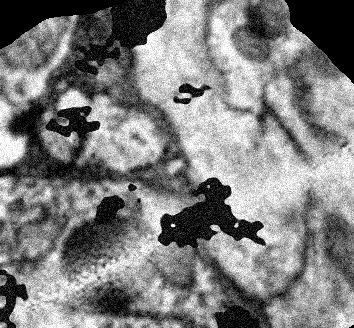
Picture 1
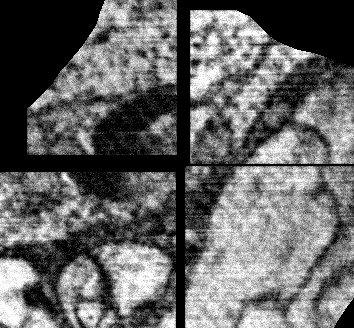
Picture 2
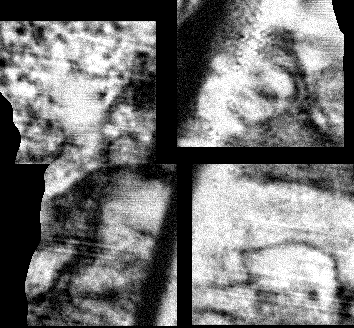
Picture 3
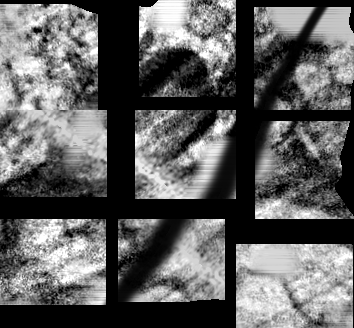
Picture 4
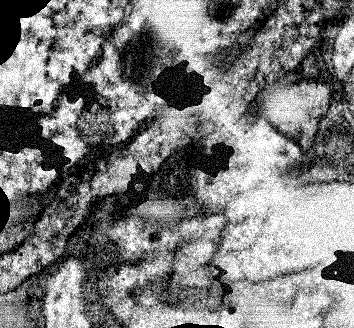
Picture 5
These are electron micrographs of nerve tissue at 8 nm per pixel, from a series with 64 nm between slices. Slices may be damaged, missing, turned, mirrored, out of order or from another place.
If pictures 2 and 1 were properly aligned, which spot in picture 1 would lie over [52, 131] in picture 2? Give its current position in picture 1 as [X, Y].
[23, 277]

